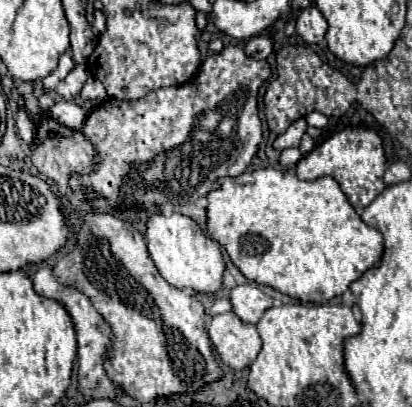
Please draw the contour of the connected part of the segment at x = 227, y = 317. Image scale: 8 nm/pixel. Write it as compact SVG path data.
M224 312L210 318L208 336L218 358L234 368L248 368L262 348L262 340L254 324L242 322L234 312Z

